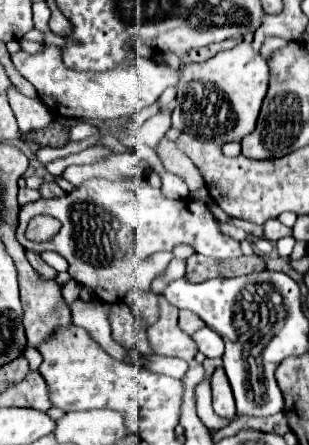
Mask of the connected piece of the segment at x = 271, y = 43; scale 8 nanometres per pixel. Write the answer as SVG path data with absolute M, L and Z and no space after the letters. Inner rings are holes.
M266 38L266 42L262 44L262 48L260 48L260 54L268 60L268 58L272 58L272 54L276 52L276 50L280 50L280 48L284 48L288 42L286 40L282 40L282 38Z

